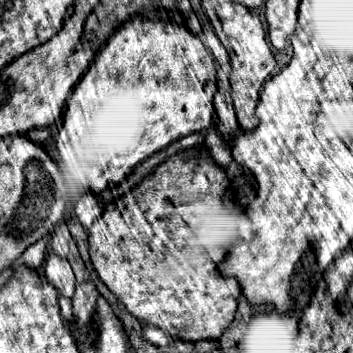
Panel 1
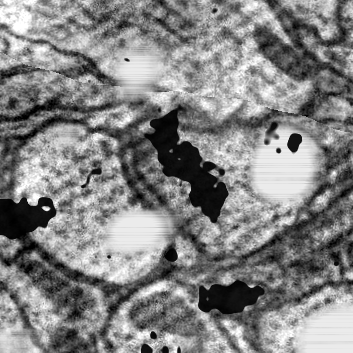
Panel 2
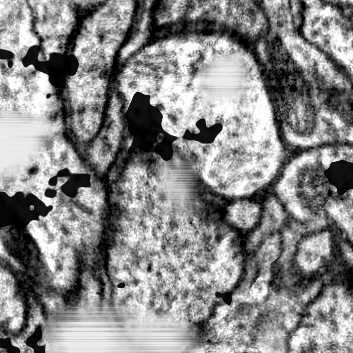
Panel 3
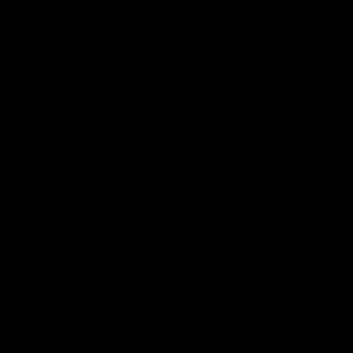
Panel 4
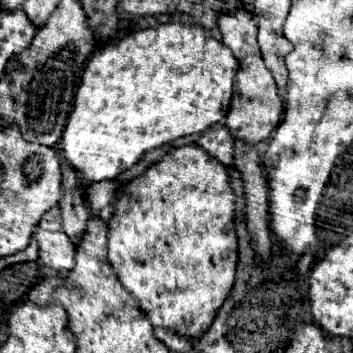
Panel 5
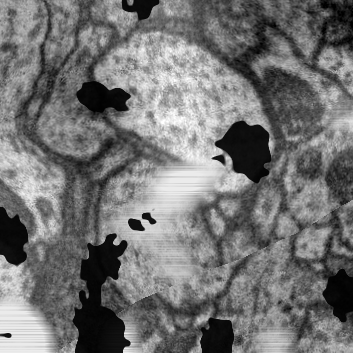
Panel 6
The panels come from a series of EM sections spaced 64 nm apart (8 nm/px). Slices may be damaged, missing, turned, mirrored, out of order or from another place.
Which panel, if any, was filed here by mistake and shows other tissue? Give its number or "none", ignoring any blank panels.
none

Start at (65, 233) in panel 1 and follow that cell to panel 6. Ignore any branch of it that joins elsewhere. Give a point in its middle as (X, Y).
(286, 229)

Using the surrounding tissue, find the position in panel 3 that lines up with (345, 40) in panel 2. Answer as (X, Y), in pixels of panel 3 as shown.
(18, 327)

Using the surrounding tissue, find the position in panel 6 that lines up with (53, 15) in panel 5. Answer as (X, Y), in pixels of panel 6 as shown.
(284, 39)

